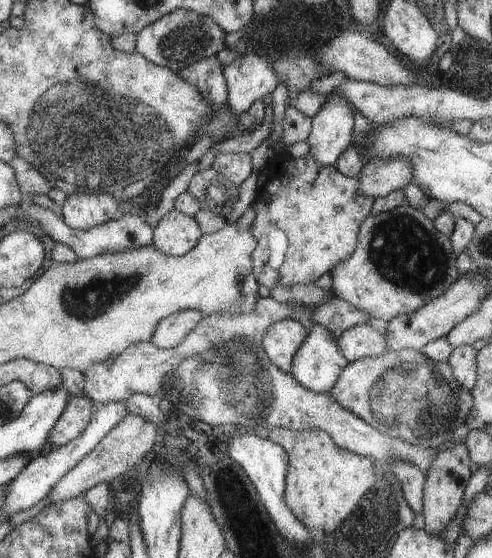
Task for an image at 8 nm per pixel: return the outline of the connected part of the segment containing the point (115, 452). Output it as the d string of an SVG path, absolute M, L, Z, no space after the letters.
M128 412L75 469L71 469L65 477L61 478L61 481L51 489L49 495L46 495L47 499L51 501L51 504L65 501L65 499L77 497L101 481L109 483L123 475L139 464L145 454L151 451L151 447L155 443L155 435L157 435L157 427L153 423L137 414L131 415Z

